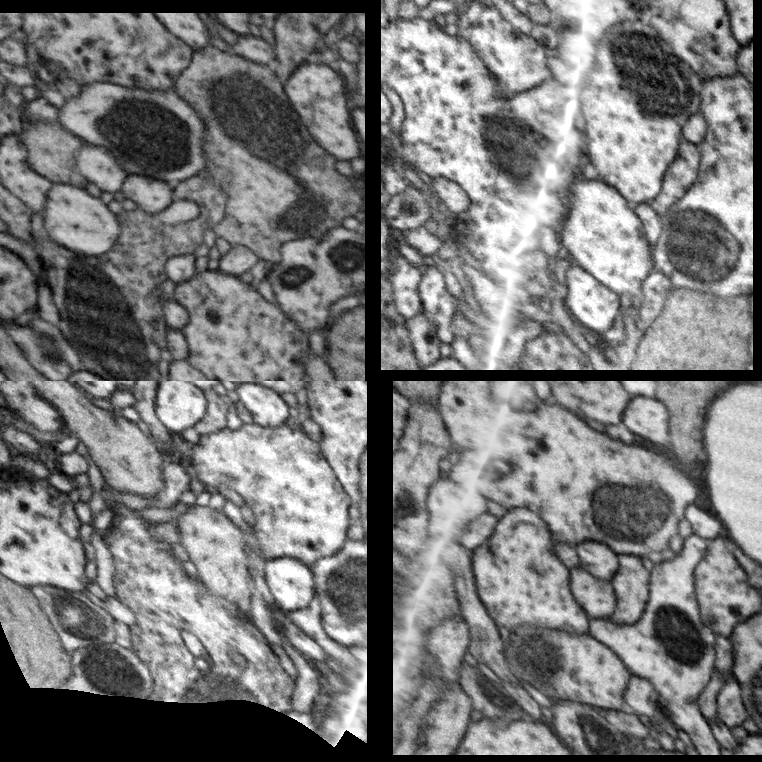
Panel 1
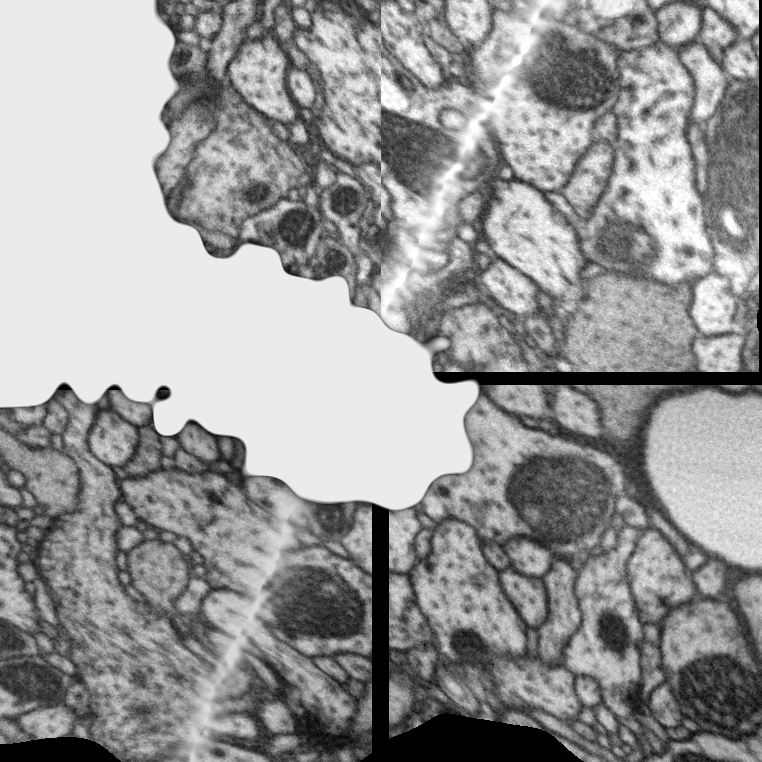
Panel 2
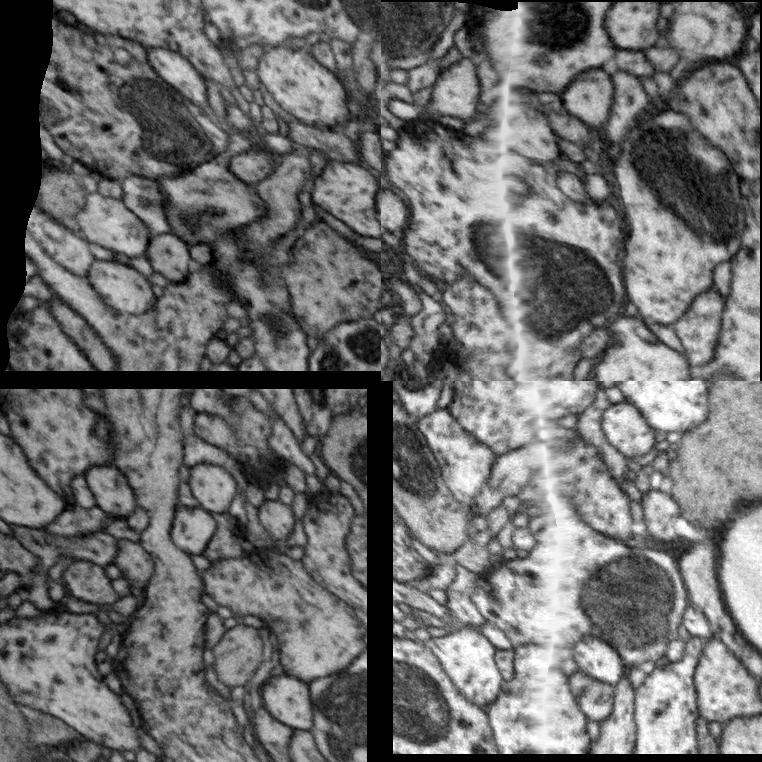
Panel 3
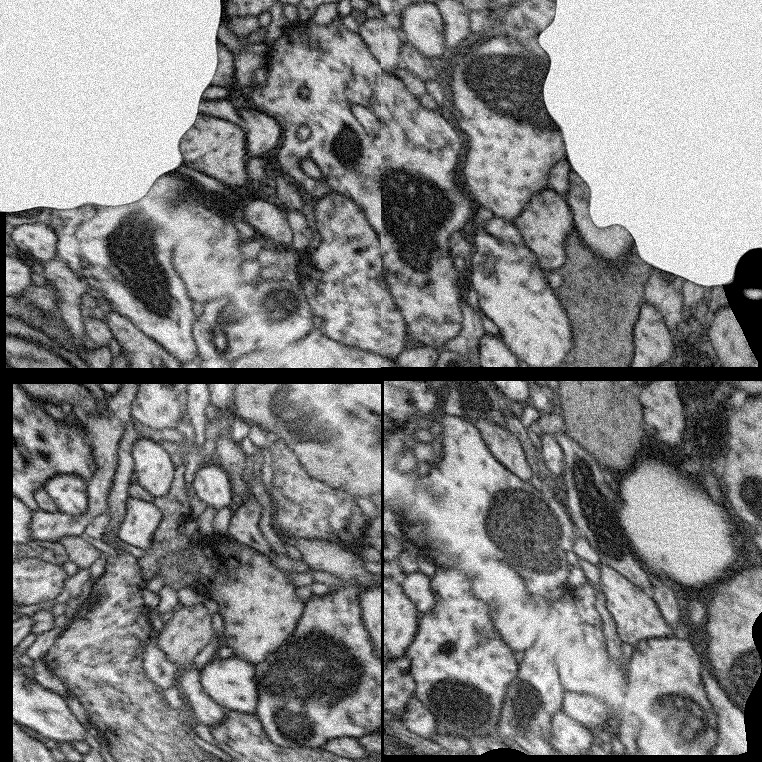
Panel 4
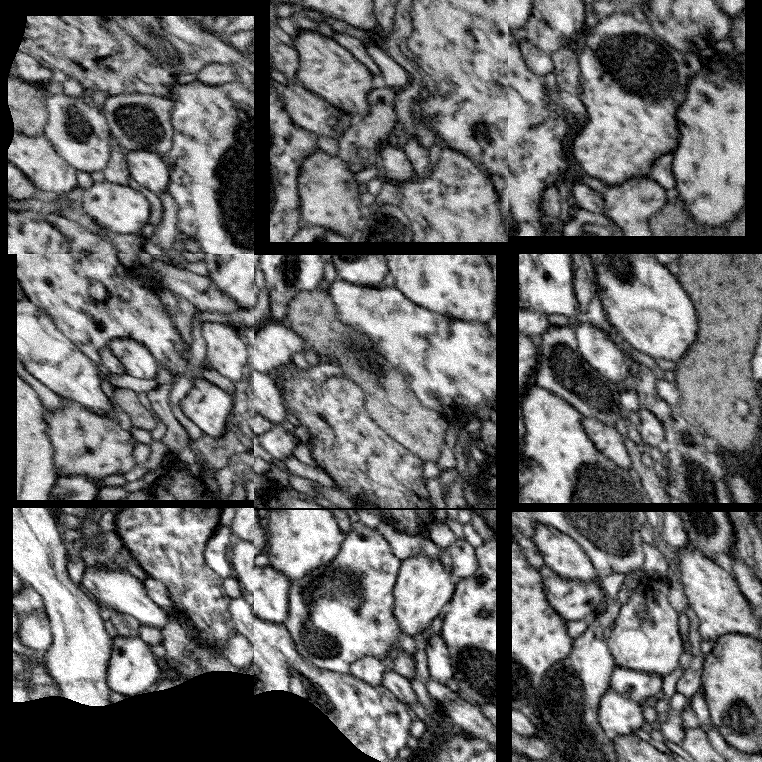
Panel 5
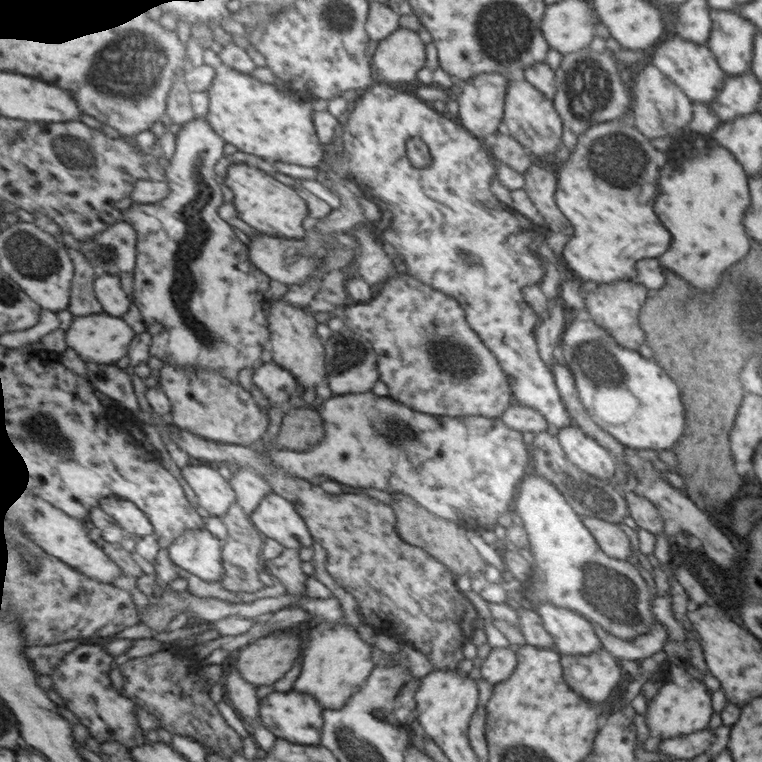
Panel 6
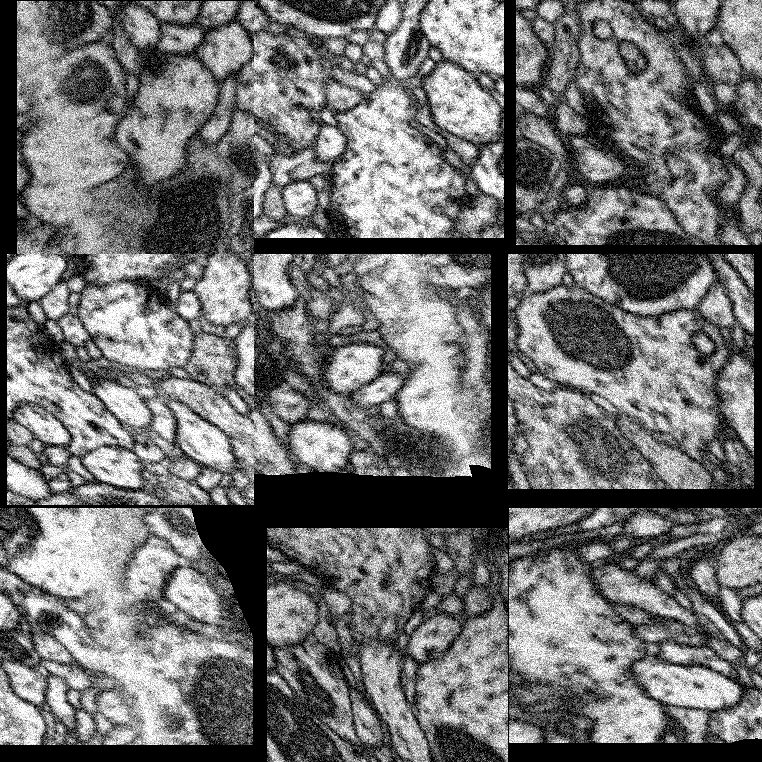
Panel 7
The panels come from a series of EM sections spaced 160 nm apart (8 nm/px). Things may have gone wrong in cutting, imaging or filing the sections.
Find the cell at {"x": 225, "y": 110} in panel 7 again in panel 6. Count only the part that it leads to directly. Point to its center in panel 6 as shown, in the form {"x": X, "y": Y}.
{"x": 759, "y": 221}

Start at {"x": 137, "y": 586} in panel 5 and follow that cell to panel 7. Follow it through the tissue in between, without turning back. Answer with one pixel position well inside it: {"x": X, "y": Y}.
{"x": 698, "y": 687}

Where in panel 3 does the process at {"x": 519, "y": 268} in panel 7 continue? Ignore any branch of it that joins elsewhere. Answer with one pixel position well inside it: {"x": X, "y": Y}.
{"x": 333, "y": 281}

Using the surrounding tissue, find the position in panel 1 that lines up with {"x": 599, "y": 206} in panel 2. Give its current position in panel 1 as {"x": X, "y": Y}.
{"x": 682, "y": 213}

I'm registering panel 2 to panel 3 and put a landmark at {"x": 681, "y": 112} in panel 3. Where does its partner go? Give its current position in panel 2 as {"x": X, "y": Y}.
{"x": 561, "y": 10}

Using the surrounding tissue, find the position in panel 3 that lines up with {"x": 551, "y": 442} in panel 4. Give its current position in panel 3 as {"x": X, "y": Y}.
{"x": 672, "y": 501}

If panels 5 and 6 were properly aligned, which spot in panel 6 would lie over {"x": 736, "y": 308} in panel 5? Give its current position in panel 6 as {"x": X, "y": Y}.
{"x": 707, "y": 383}

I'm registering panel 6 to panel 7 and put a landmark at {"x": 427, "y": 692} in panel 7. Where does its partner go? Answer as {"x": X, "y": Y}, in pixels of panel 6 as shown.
{"x": 495, "y": 721}

